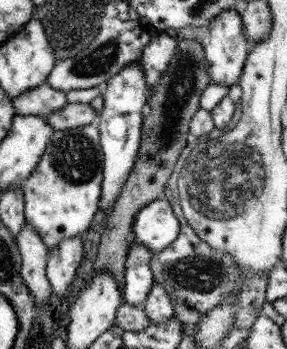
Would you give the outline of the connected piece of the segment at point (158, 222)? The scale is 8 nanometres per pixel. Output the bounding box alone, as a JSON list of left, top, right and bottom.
[134,196,180,253]

